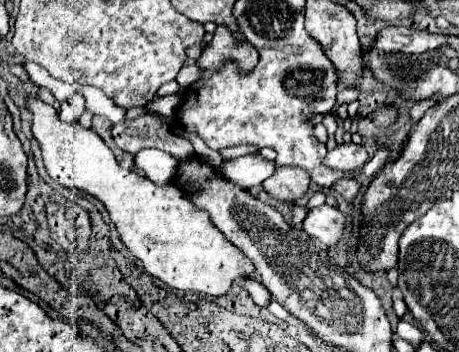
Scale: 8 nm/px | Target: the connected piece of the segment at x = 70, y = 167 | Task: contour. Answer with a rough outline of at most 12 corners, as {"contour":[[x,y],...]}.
{"contour":[[27,97],[45,169],[99,199],[171,289],[221,295],[253,263],[177,185],[117,163]]}

